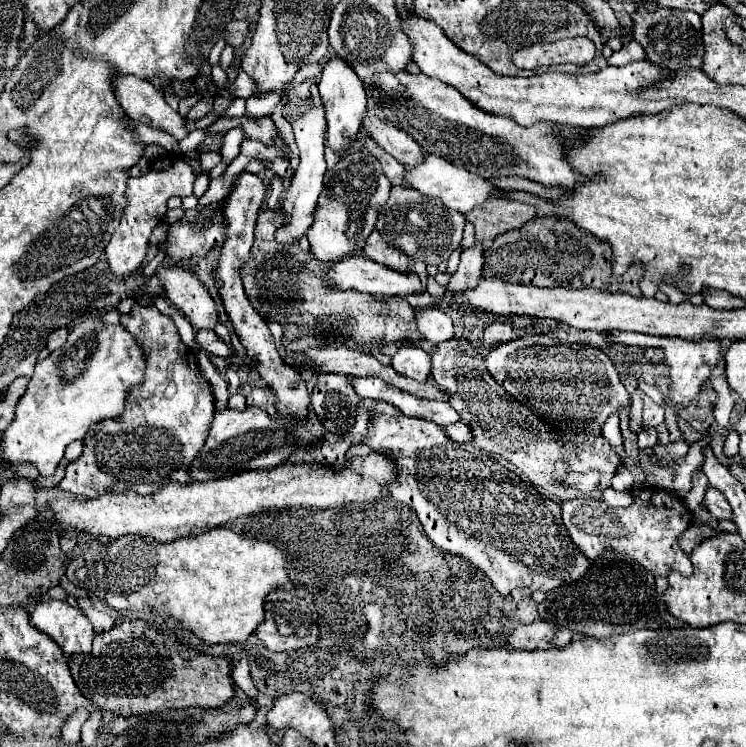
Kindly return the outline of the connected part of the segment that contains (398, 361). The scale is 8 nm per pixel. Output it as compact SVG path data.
M403 346L391 356L391 366L397 374L413 378L417 382L427 382L431 376L431 356L417 346Z

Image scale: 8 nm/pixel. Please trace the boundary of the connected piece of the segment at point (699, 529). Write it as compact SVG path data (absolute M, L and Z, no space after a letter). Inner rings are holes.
M707 524L689 526L689 530L685 530L685 536L679 538L679 544L681 544L681 548L685 550L685 554L691 554L691 550L693 550L695 546L699 546L703 540L707 540L707 538L711 538L711 536L715 536L715 534L719 534L719 530L715 530L715 528L707 526Z

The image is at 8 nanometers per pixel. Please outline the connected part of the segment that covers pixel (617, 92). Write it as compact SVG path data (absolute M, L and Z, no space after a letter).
M407 10L407 16L401 20L401 30L407 34L413 46L411 60L419 66L419 70L425 76L439 78L441 82L457 88L479 110L513 118L521 126L531 126L535 122L555 122L579 128L597 128L637 114L657 114L673 104L683 104L677 100L645 102L637 96L641 88L659 82L663 78L661 72L649 60L631 62L619 68L607 66L595 74L545 72L531 78L501 76L495 74L491 68L487 68L485 64L481 64L475 56L457 48L445 36L441 26L413 14L411 10Z

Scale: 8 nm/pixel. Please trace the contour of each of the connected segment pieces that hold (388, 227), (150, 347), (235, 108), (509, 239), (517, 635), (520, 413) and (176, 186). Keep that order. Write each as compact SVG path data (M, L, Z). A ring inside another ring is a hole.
M393 186L389 200L381 206L375 230L381 234L381 238L401 250L403 254L411 256L413 260L421 260L425 264L439 264L445 262L453 250L457 250L461 238L463 238L463 226L465 216L457 210L449 210L439 198L429 198L423 194L417 194L413 188L401 188Z
M133 304L131 312L121 316L121 326L137 340L145 354L145 378L125 400L125 410L103 422L97 422L85 434L83 454L67 464L61 490L77 498L97 494L97 468L109 472L121 488L155 490L165 480L183 480L189 460L203 446L209 422L215 414L211 388L199 374L193 352L181 342L175 322L155 306ZM131 474L131 476L129 476ZM131 484L131 486L129 486Z
M235 98L232 103L224 111L223 116L241 117L246 110L246 100L243 98Z
M533 218L521 230L509 230L497 236L491 246L483 252L483 278L501 278L511 284L553 288L553 286L569 286L569 288L595 288L595 290L621 290L631 296L641 296L639 278L643 274L641 264L633 264L623 278L615 278L611 274L611 246L591 238L589 232L581 232L569 220L557 218Z
M535 620L531 624L519 624L507 636L507 644L515 650L549 650L549 648L563 648L575 636L569 630L553 628L547 622Z
M455 326L455 336L451 340L441 342L435 348L433 380L443 390L447 386L453 388L453 390L445 390L445 392L457 394L457 412L463 414L463 422L467 426L471 426L473 444L477 448L505 456L509 462L515 464L515 468L519 468L525 482L552 492L552 495L557 496L562 502L572 499L574 496L571 489L564 488L557 483L553 476L552 470L554 470L557 460L563 460L563 464L571 472L597 470L601 474L599 486L593 492L581 494L581 496L599 500L601 492L611 486L611 480L619 466L619 456L613 452L613 446L603 436L599 436L591 446L585 446L585 444L577 446L579 458L575 458L571 454L571 450L565 448L563 442L557 442L557 436L553 436L549 426L545 426L543 422L537 422L537 416L532 411L519 406L519 402L513 402L513 398L509 398L509 394L505 394L505 390L501 390L501 386L497 386L497 382L493 382L493 378L489 378L489 370L485 370L485 360L477 360L477 364L475 364L471 354L477 348L477 336L473 334L471 338L473 338L471 344L465 338L457 338L457 326ZM471 346L475 346L475 348L471 348ZM505 412L512 412L513 416L505 416Z
M165 154L165 156L157 158L151 164L149 172L143 174L141 178L129 178L127 192L125 192L125 198L127 198L125 214L121 218L121 224L119 224L117 232L113 234L111 242L105 248L109 270L115 276L125 278L141 266L141 262L145 258L145 252L147 252L147 240L149 240L153 228L167 214L167 200L171 196L191 196L195 178L197 176L193 174L191 166L185 164L181 156L175 156L175 154Z

